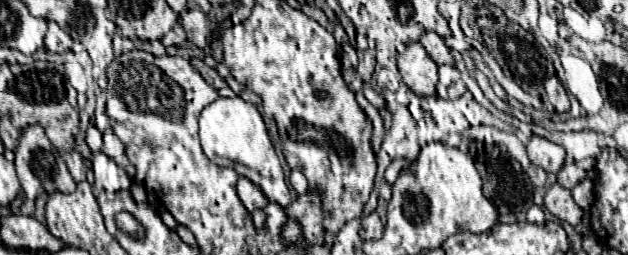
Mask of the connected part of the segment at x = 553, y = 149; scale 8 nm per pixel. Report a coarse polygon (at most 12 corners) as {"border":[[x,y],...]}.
{"border":[[532,136],[528,158],[546,172],[558,172],[566,152],[562,146]]}

